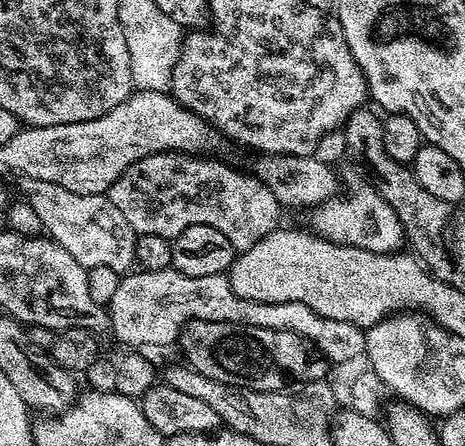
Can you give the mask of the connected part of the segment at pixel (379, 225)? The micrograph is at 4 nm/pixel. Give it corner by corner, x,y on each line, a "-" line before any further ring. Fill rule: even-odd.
355,180
351,184
352,192
348,196
340,195
330,198
318,205
317,210
310,213
310,231
317,236
332,240
335,244
348,244
354,248
364,248
370,252
385,252
395,254
404,247
405,237
401,222
393,207
387,204
382,194
370,184
362,184

